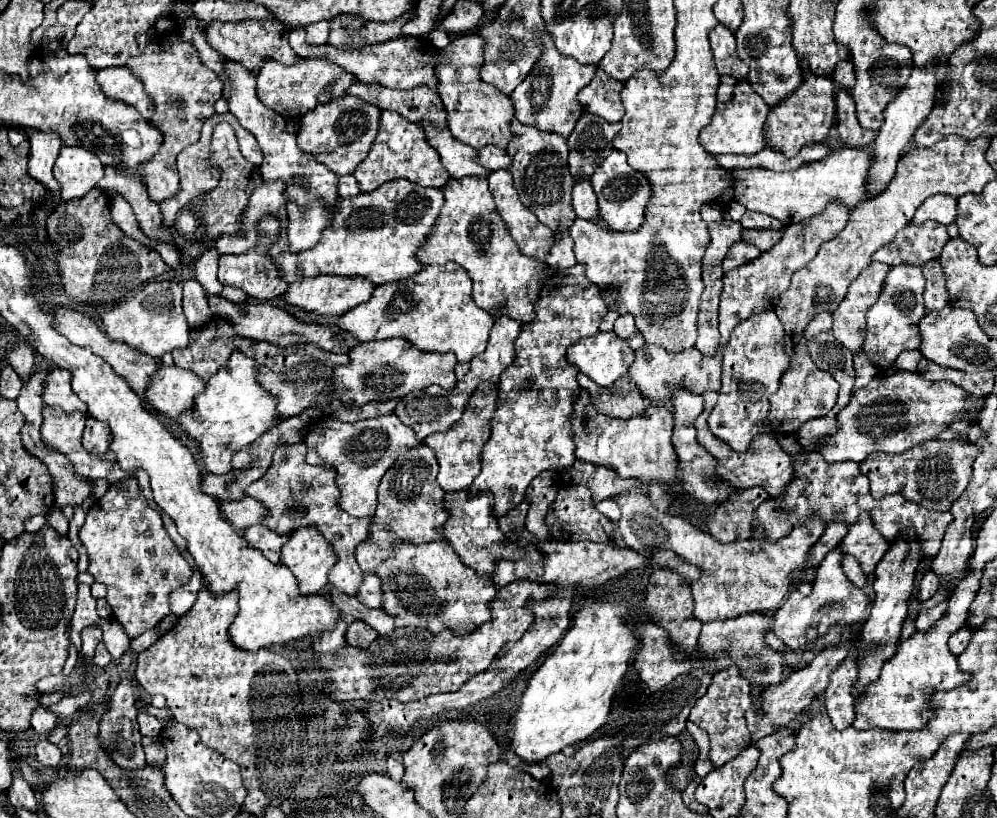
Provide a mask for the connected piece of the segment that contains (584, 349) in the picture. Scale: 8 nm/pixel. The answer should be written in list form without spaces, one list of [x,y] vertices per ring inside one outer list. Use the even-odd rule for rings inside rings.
[[[599,331],[595,337],[579,339],[577,345],[571,345],[567,349],[567,359],[597,385],[613,387],[613,383],[627,373],[635,355],[629,343],[613,331]]]

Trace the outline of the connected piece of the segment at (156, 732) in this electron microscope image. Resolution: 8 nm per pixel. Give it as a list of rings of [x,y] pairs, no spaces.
[[[141,700],[137,701],[136,708],[138,710],[138,724],[139,730],[142,736],[149,736],[149,737],[158,737],[163,729],[162,724],[151,715],[148,715],[144,708],[141,707],[143,702]]]

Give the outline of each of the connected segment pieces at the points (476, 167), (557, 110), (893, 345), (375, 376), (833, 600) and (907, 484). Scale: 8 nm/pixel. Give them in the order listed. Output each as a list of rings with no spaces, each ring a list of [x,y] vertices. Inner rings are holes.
[[[421,125],[425,127],[425,135],[427,135],[427,141],[429,145],[441,155],[441,161],[445,165],[445,169],[449,171],[449,175],[453,179],[461,179],[461,177],[487,177],[489,169],[483,169],[479,163],[477,163],[477,157],[475,157],[475,149],[465,145],[465,143],[459,143],[451,137],[449,129],[437,129],[433,125]]]
[[[549,31],[537,33],[537,41],[541,45],[541,57],[533,65],[531,73],[523,79],[519,89],[515,89],[511,95],[515,117],[525,125],[533,125],[541,131],[557,131],[567,137],[573,131],[577,119],[583,115],[583,107],[577,100],[577,93],[595,77],[597,65],[581,65],[573,61],[573,57],[563,57],[561,53],[557,53]]]
[[[897,265],[887,273],[885,289],[879,295],[879,301],[867,313],[867,337],[863,343],[863,351],[869,361],[873,361],[875,369],[889,369],[893,367],[893,361],[899,357],[899,353],[919,349],[919,321],[927,313],[923,305],[923,289],[925,277],[921,273],[921,267]]]
[[[391,337],[385,341],[367,341],[359,343],[351,353],[351,363],[337,367],[333,371],[333,397],[343,405],[365,405],[369,401],[385,401],[393,397],[405,397],[415,389],[425,389],[429,385],[441,385],[451,391],[455,387],[455,365],[457,359],[453,353],[421,353],[409,341]]]
[[[833,549],[817,567],[811,595],[799,596],[799,591],[795,590],[785,599],[785,603],[775,611],[773,633],[789,649],[803,649],[803,651],[827,649],[829,645],[837,645],[837,641],[841,641],[841,633],[847,627],[857,629],[865,621],[865,617],[869,613],[871,599],[863,589],[855,587],[845,577],[845,573],[841,569],[841,559],[843,559],[843,553],[839,549]]]
[[[925,441],[921,445],[915,445],[913,449],[907,449],[901,455],[883,455],[883,453],[871,453],[865,461],[859,463],[861,473],[871,483],[871,495],[875,499],[881,499],[891,493],[899,493],[905,499],[923,505],[933,511],[949,511],[953,501],[961,497],[965,487],[969,485],[971,465],[981,453],[975,443],[963,443],[963,441]]]

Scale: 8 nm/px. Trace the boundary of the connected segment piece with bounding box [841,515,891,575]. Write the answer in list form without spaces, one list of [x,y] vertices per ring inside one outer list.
[[[863,515],[861,521],[857,521],[857,525],[853,525],[841,541],[841,551],[853,555],[865,575],[871,575],[875,571],[877,563],[889,551],[889,547],[889,541],[885,541],[885,537],[873,527],[867,515]]]

